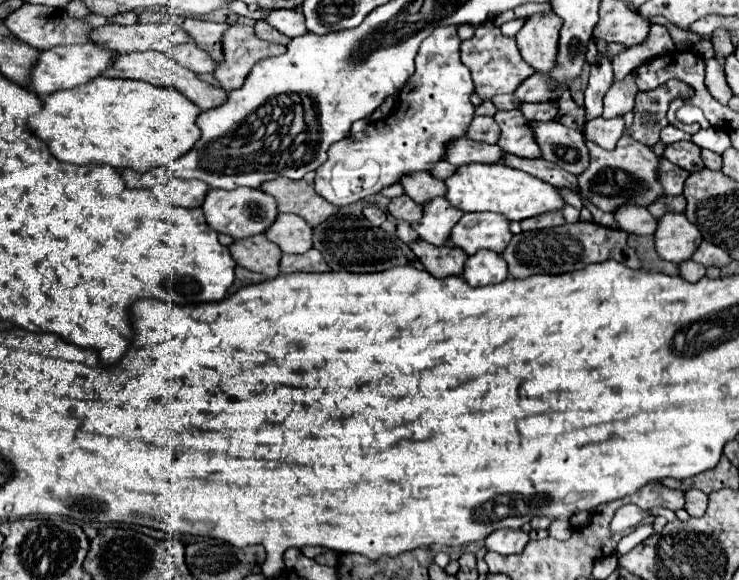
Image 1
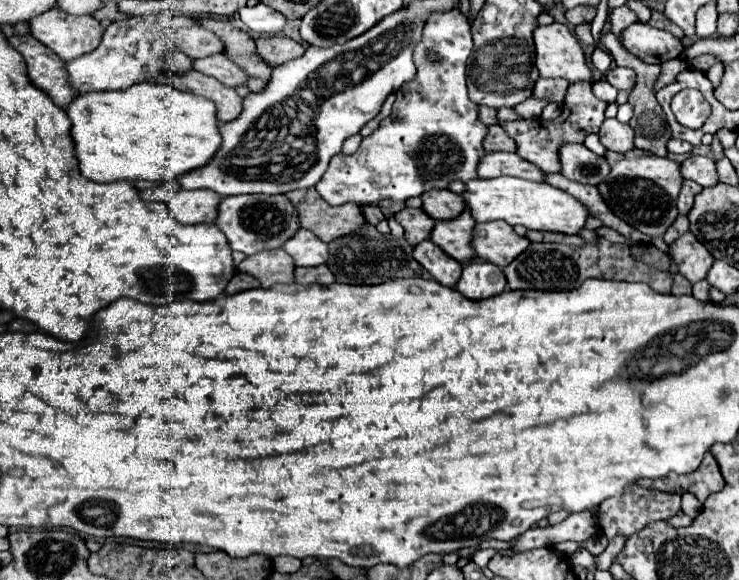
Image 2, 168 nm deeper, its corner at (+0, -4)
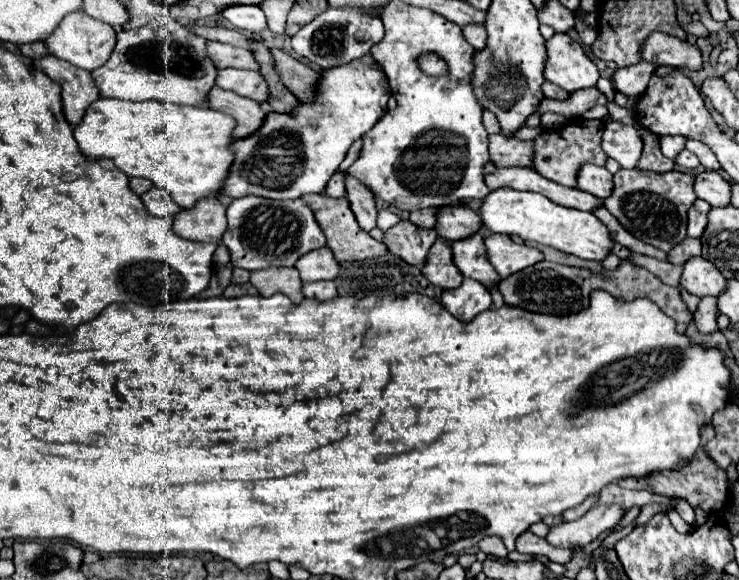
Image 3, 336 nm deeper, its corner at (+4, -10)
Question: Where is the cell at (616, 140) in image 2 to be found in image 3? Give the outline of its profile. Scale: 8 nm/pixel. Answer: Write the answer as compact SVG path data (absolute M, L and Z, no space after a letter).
M607 122L603 132L603 152L609 158L615 158L623 168L635 168L641 156L641 136L633 126L621 122Z

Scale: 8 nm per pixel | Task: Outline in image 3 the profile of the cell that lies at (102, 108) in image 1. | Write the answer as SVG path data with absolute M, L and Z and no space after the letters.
M99 98L95 100L83 120L75 126L75 140L79 150L89 160L111 160L121 172L131 178L147 178L155 186L163 188L181 208L191 208L199 198L217 196L221 190L221 182L227 176L227 168L231 166L229 144L233 140L231 132L235 128L235 120L223 112L201 108L201 106L179 106L167 104L159 100L149 102L125 102L115 98Z

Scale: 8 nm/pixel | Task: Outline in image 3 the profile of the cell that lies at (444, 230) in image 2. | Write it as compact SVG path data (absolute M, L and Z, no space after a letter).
M475 232L463 240L455 240L449 246L453 252L453 262L465 278L479 280L487 288L491 284L499 282L499 274L495 272L495 268L489 264L487 256L485 256L483 238L479 232Z

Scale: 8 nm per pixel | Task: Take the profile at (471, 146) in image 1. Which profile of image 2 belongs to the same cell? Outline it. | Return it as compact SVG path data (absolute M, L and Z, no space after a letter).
M493 152L485 154L477 168L479 178L499 178L499 176L517 176L533 182L545 182L543 170L535 164L519 158L515 152Z

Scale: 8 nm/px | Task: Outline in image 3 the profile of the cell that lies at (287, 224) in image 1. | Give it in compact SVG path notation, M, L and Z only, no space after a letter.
M323 246L319 250L307 252L295 262L295 268L301 274L303 282L315 282L315 280L333 280L339 272L339 262L333 258L333 252Z

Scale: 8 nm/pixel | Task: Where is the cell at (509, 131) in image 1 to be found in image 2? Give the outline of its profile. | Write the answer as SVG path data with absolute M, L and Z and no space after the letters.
M577 82L577 84L569 86L567 102L563 104L563 112L561 112L559 118L555 118L555 120L541 120L541 118L515 120L515 122L503 122L501 126L505 128L505 132L511 138L515 138L517 152L519 152L521 158L533 162L535 166L539 166L547 174L559 174L561 172L559 146L565 146L567 142L583 144L583 140L589 134L597 134L599 126L605 120L605 108L607 108L607 104L599 102L599 98L595 98L591 94L591 84Z

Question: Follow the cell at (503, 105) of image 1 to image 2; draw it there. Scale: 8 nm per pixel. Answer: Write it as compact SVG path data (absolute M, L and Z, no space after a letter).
M529 98L529 100L521 102L519 106L515 106L513 110L515 110L521 118L539 118L541 112L543 112L543 108L545 108L547 104L549 104L549 102L543 102L543 100L539 100L539 98Z

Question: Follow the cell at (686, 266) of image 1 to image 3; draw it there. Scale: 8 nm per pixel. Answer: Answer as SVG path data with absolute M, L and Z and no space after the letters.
M703 296L697 304L693 318L695 318L695 324L701 334L715 332L717 330L717 298Z

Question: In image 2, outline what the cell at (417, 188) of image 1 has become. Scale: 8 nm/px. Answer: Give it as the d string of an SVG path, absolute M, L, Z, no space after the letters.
M431 190L421 198L423 198L423 210L435 220L447 222L463 214L463 210L467 210L465 200L459 194L453 194L451 190Z

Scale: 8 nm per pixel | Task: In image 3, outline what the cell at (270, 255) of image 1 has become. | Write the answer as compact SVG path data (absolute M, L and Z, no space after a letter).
M263 268L263 270L253 270L249 282L259 290L261 296L273 296L277 292L289 296L295 304L303 300L301 294L301 278L295 268Z

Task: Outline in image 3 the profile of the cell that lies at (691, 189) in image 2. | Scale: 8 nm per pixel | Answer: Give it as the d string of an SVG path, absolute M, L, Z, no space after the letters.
M695 200L695 204L687 212L687 234L691 238L699 238L703 228L707 226L707 208L711 208L705 200Z

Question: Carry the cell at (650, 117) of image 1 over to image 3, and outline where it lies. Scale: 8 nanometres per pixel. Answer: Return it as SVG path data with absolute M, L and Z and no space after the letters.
M635 122L633 126L639 130L641 140L643 140L643 154L641 154L641 160L639 160L637 166L643 168L643 170L651 170L651 172L669 172L669 170L673 170L675 162L665 158L663 152L659 150L659 136L655 136L647 128L641 128L639 122Z

